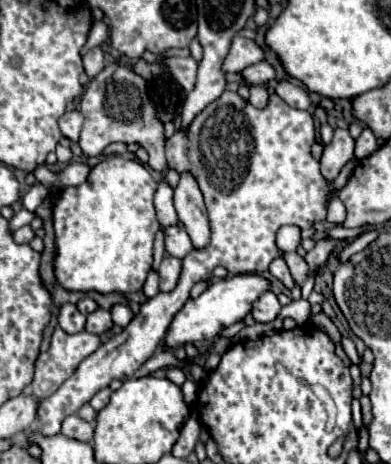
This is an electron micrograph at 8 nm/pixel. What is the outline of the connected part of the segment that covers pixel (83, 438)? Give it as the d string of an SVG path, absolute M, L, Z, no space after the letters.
M72 414L62 422L62 434L68 438L74 438L78 442L90 442L94 428L88 422L84 422L82 418L78 418L76 414Z

